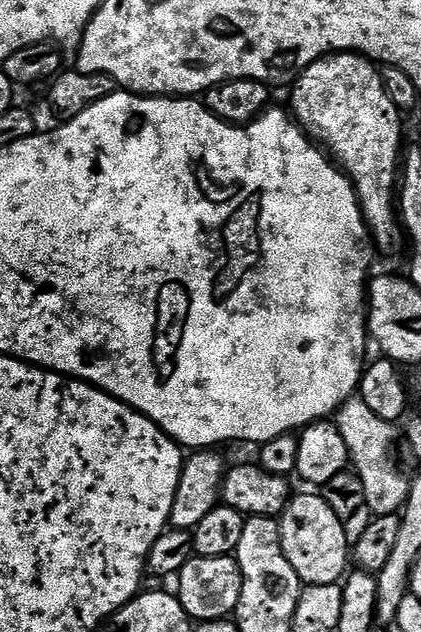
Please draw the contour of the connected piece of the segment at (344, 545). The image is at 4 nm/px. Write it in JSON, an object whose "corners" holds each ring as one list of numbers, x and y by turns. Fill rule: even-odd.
{"corners":[[294,494,281,512,279,522,283,553,287,561,291,561,291,569,299,573,302,584,310,587,331,585,346,574,345,566,351,563,351,535,349,539,345,532,346,524,335,513,335,509,321,499,320,494]]}

